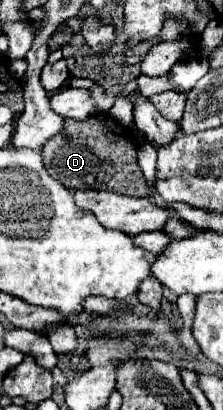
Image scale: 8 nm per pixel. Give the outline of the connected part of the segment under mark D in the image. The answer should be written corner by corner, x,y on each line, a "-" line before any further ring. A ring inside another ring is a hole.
95,113
85,121
67,119
63,131
53,135
41,147
41,155
47,173
67,189
91,187
129,197
147,197
149,185
137,163
137,145
133,147
131,133
127,129
119,129
113,119
103,123
103,113

